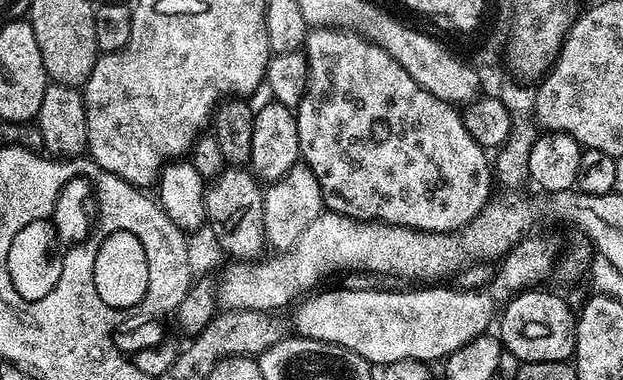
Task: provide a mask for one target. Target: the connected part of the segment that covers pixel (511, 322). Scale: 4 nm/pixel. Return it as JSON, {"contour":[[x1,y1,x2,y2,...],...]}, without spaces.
{"contour":[[526,289,504,304,499,315,499,338,504,350,521,363,535,361,572,360,577,350,577,320,574,308,569,308,557,295,545,289]]}

